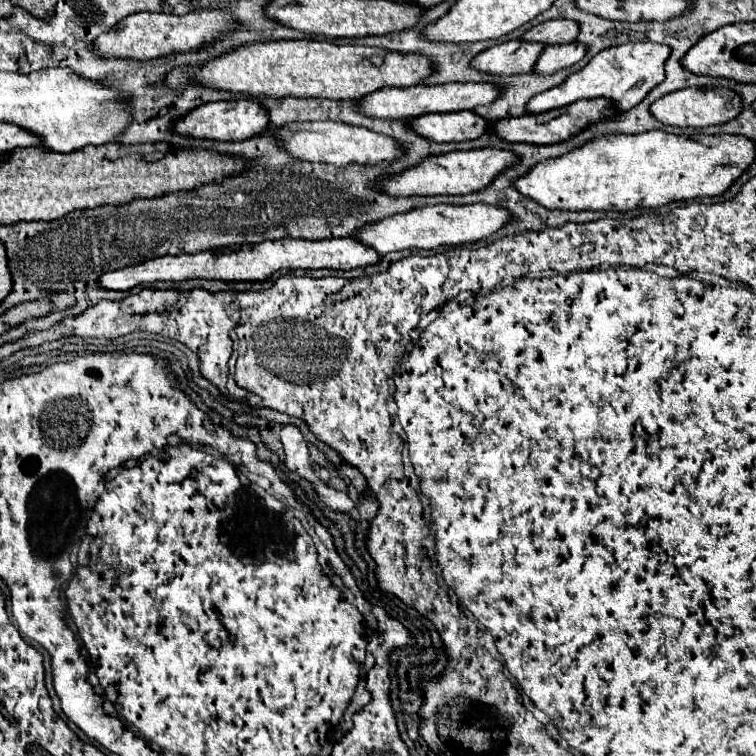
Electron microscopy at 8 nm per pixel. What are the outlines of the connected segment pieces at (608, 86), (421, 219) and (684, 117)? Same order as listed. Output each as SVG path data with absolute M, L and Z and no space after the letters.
M629 42L621 46L611 46L599 52L595 58L591 58L585 68L573 72L559 86L531 98L527 104L527 110L531 114L539 114L539 112L549 112L555 108L569 106L577 100L607 98L607 100L615 100L615 104L623 112L627 112L633 106L637 106L657 84L663 82L665 62L669 54L671 54L671 48L667 44L655 44L655 42Z
M467 204L467 206L423 206L415 208L405 214L391 216L381 220L381 224L373 224L373 228L361 228L357 232L357 240L375 248L381 256L405 248L439 248L439 246L459 246L459 244L473 244L477 240L485 240L505 224L513 220L513 214L505 208L495 204Z
M683 88L659 98L651 106L651 112L659 122L669 126L681 126L681 128L705 128L705 126L725 124L733 120L741 110L743 110L741 96L725 88L721 88L721 92L717 92L717 88Z

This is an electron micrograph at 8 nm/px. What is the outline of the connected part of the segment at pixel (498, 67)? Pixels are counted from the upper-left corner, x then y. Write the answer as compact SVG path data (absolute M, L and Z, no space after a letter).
M509 40L503 44L497 44L493 48L483 50L475 60L473 68L493 74L521 74L531 72L535 68L537 58L541 56L545 44L541 42L527 42L527 40Z

